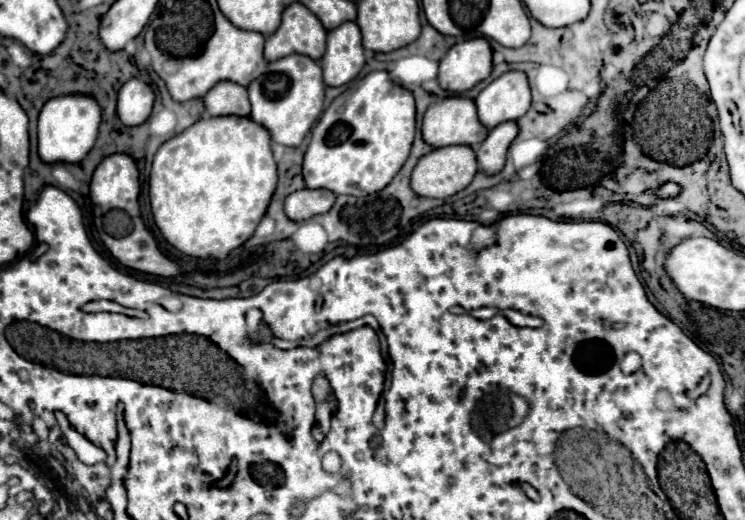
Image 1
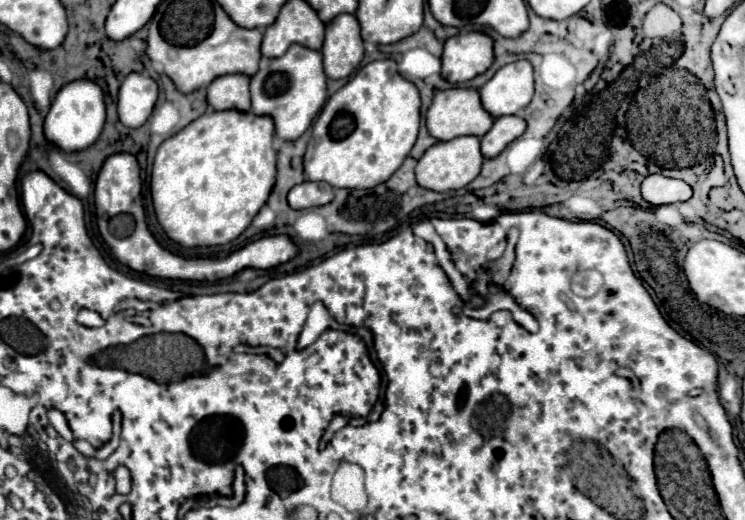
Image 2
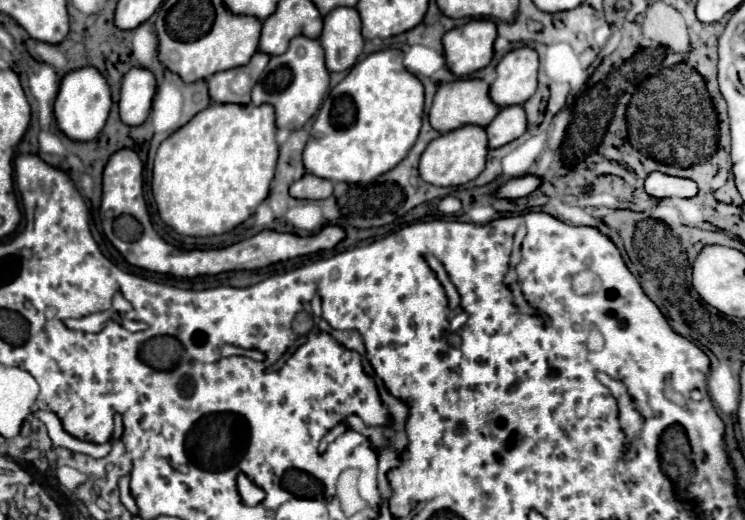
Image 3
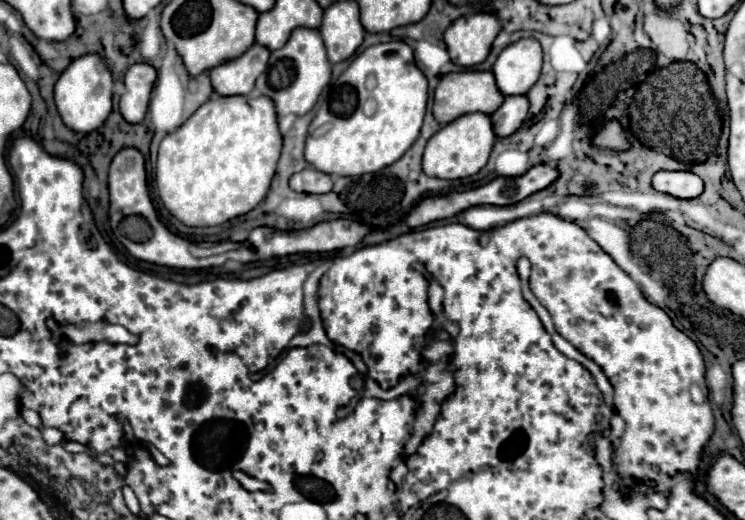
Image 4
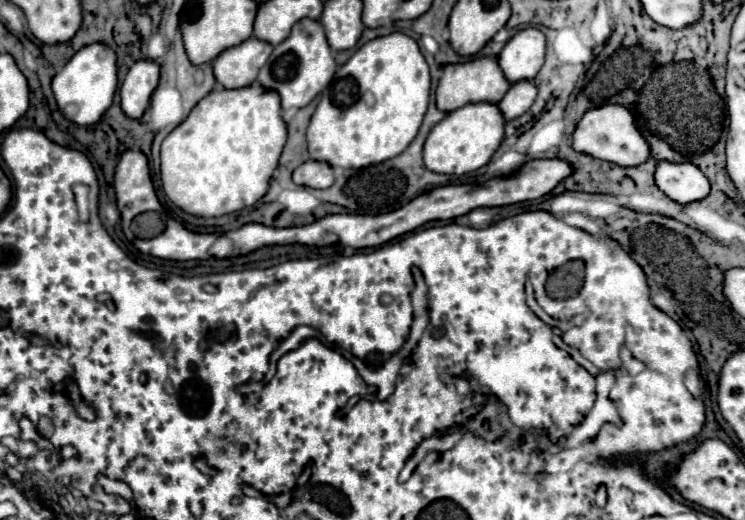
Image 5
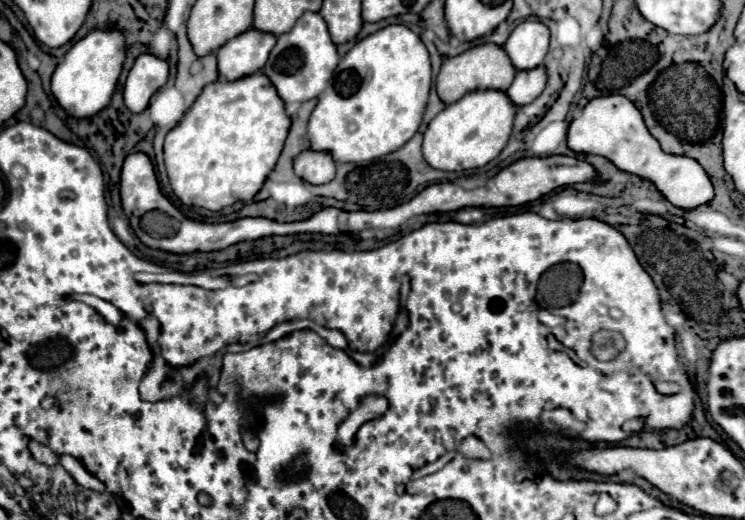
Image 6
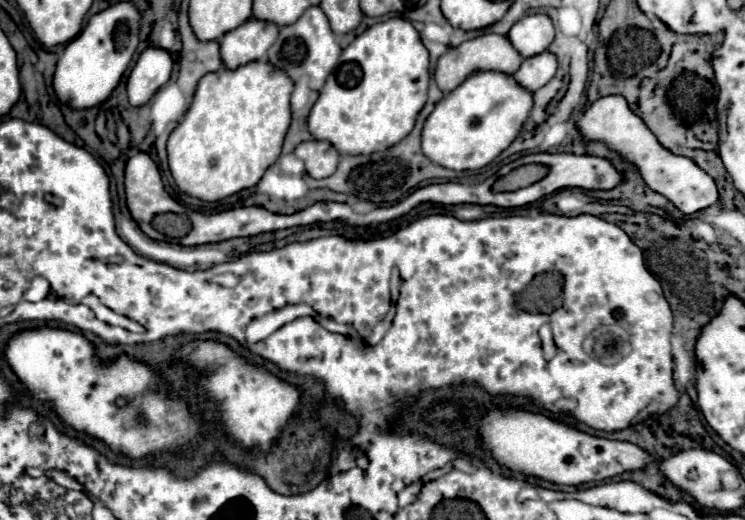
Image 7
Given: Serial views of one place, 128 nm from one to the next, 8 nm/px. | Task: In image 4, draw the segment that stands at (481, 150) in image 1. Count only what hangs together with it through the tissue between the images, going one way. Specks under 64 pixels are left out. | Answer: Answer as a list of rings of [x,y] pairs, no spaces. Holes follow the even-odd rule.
[[[526,94],[506,96],[502,106],[490,116],[496,136],[504,138],[504,136],[510,136],[512,132],[516,132],[522,126],[524,118],[528,116],[528,106],[530,106],[530,100]]]

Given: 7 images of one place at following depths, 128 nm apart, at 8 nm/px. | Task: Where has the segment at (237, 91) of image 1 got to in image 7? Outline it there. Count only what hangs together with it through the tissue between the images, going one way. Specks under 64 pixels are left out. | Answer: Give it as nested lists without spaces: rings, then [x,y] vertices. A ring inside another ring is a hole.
[[[248,18],[238,28],[226,32],[220,40],[220,54],[226,68],[238,68],[252,60],[264,60],[272,40],[276,40],[278,26],[258,18]]]

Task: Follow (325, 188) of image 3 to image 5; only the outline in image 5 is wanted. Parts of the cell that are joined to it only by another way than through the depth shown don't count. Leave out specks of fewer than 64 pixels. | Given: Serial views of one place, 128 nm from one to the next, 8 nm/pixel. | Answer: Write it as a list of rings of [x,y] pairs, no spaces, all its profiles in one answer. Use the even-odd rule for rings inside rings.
[[[306,160],[304,164],[300,164],[294,174],[292,180],[300,186],[310,186],[310,188],[328,188],[334,182],[334,172],[332,166],[320,160]]]

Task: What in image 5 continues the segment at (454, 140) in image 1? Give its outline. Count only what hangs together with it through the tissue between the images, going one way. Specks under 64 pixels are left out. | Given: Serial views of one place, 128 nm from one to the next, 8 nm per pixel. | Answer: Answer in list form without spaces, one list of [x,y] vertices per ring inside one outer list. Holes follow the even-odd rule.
[[[480,56],[470,62],[458,62],[458,64],[446,64],[442,68],[442,78],[436,88],[436,106],[442,112],[452,112],[468,102],[500,102],[504,92],[508,92],[510,82],[504,76],[502,68],[498,66],[498,60],[494,56]]]

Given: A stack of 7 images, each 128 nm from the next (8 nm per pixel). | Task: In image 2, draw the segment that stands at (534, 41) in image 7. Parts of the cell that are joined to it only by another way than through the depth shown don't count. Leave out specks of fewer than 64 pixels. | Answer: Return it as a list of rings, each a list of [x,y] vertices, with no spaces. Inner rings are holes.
[[[528,60],[502,66],[490,82],[480,88],[484,108],[494,116],[522,114],[534,96],[534,72]]]

